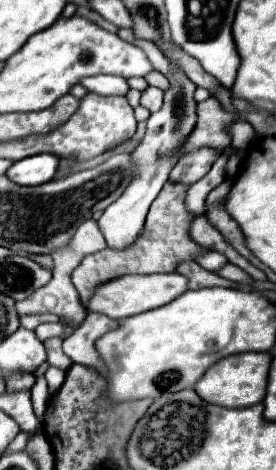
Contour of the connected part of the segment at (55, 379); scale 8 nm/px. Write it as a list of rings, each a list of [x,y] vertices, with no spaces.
[[[50,366],[45,374],[45,377],[49,387],[49,394],[52,396],[53,394],[56,394],[59,388],[63,385],[65,381],[65,372]]]

